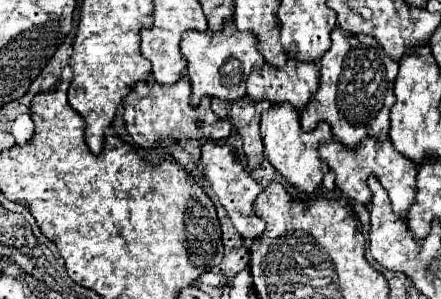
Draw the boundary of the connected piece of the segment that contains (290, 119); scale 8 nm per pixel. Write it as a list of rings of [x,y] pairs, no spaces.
[[[270,107],[262,115],[260,135],[264,141],[264,153],[266,159],[272,163],[272,167],[296,189],[302,193],[312,193],[322,185],[322,177],[328,173],[328,165],[318,157],[318,147],[326,141],[330,141],[330,125],[318,125],[314,133],[304,133],[298,125],[298,113],[294,109],[274,109]]]

